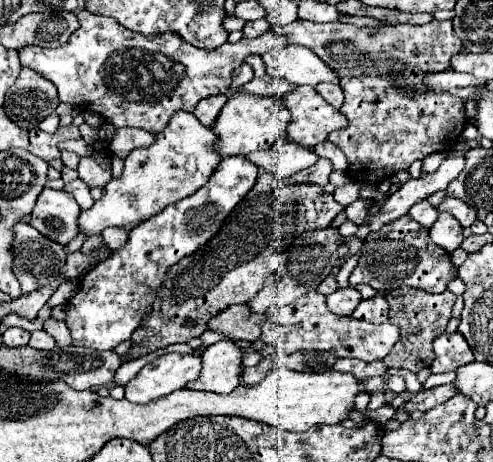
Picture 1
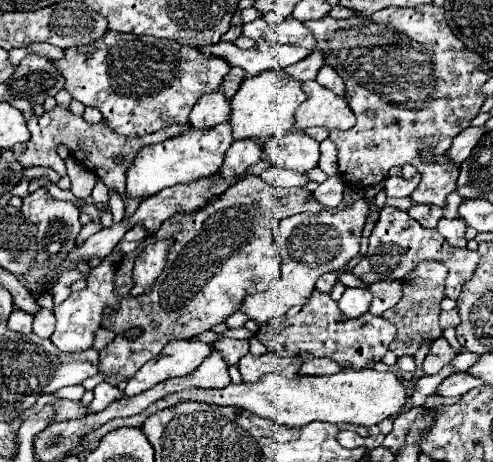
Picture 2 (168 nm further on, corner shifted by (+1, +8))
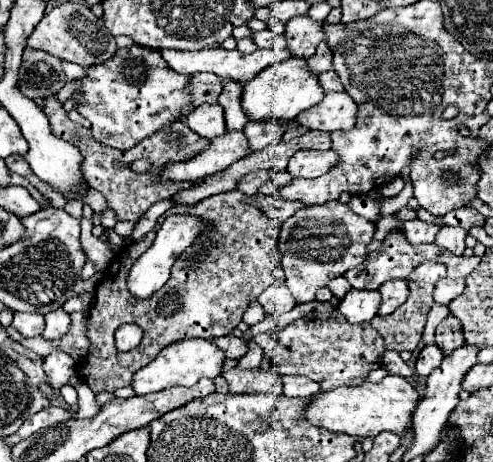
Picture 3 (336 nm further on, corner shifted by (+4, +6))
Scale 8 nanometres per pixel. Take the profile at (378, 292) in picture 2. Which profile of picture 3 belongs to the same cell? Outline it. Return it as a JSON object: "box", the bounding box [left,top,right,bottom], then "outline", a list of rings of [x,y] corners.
{"box":[379,280,409,316],"outline":[[[395,280],[395,282],[385,282],[379,288],[383,296],[383,304],[379,308],[379,316],[389,316],[393,314],[409,296],[409,286],[407,280]]]}

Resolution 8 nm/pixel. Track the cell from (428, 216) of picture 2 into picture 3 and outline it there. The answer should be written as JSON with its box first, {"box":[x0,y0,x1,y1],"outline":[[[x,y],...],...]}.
{"box":[405,220,439,244],"outline":[[[409,220],[405,222],[405,236],[411,244],[429,244],[435,240],[435,234],[439,232],[439,226],[427,224],[423,220]]]}

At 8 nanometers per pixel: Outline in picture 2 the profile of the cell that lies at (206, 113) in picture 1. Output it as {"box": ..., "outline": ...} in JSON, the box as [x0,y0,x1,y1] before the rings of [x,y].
{"box":[190,90,228,128],"outline":[[[222,90],[204,94],[190,112],[190,124],[194,128],[212,128],[228,120],[228,100]]]}

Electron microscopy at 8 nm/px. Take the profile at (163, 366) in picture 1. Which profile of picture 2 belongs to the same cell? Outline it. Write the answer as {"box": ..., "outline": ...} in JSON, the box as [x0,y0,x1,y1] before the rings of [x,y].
{"box":[124,340,212,398],"outline":[[[178,340],[170,342],[156,358],[146,362],[140,372],[136,372],[128,384],[124,394],[128,398],[142,394],[144,390],[156,386],[162,380],[186,376],[194,372],[202,360],[212,352],[212,346],[196,340]]]}

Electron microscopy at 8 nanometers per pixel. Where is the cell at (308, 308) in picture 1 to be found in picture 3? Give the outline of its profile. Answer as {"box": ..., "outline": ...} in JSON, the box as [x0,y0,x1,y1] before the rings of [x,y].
{"box":[253,318,385,390],"outline":[[[345,318],[337,320],[295,320],[281,332],[263,332],[253,336],[253,342],[263,350],[261,366],[269,374],[279,376],[307,376],[315,380],[321,390],[335,390],[339,386],[359,386],[371,370],[381,368],[385,346],[381,334],[369,324],[349,324]]]}

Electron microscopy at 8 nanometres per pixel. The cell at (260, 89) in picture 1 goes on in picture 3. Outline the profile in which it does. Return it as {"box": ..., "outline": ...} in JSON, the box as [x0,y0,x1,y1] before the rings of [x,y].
{"box":[307,42,333,74],"outline":[[[321,42],[317,46],[317,52],[311,58],[307,58],[307,62],[309,62],[309,70],[313,74],[321,74],[321,72],[331,70],[331,66],[333,66],[333,54],[331,54],[329,44],[327,42]]]}

